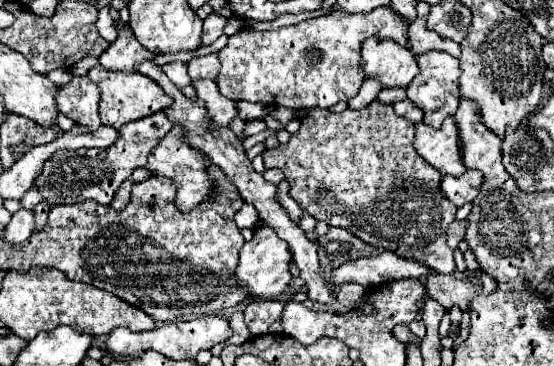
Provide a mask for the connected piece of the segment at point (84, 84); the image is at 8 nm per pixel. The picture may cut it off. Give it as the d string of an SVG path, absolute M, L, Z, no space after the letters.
M73 77L61 87L57 93L57 107L77 125L89 127L91 131L103 125L99 119L99 89L87 77Z

